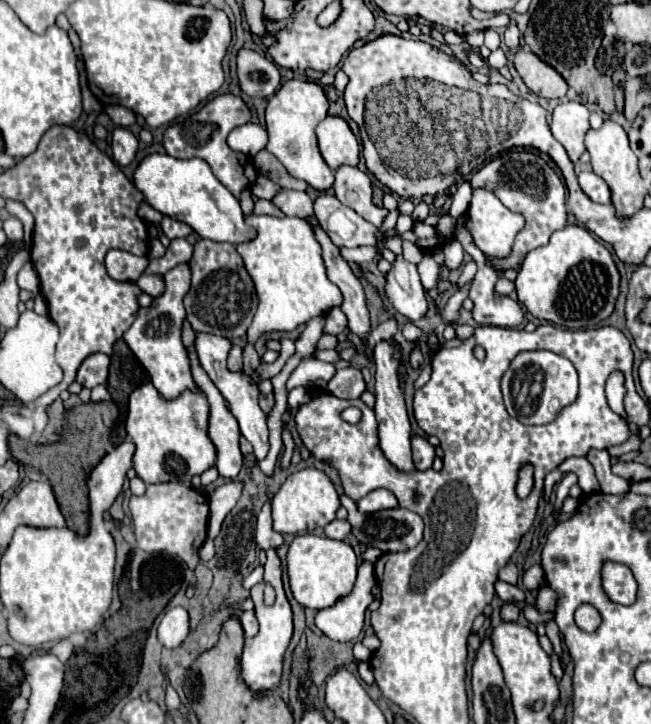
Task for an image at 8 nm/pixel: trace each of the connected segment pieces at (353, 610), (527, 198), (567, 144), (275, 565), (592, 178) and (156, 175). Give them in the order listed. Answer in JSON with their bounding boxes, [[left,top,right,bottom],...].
[[315,561,375,641],[471,149,567,271],[551,103,589,163],[241,549,293,691],[579,173,611,203],[133,153,251,243]]

